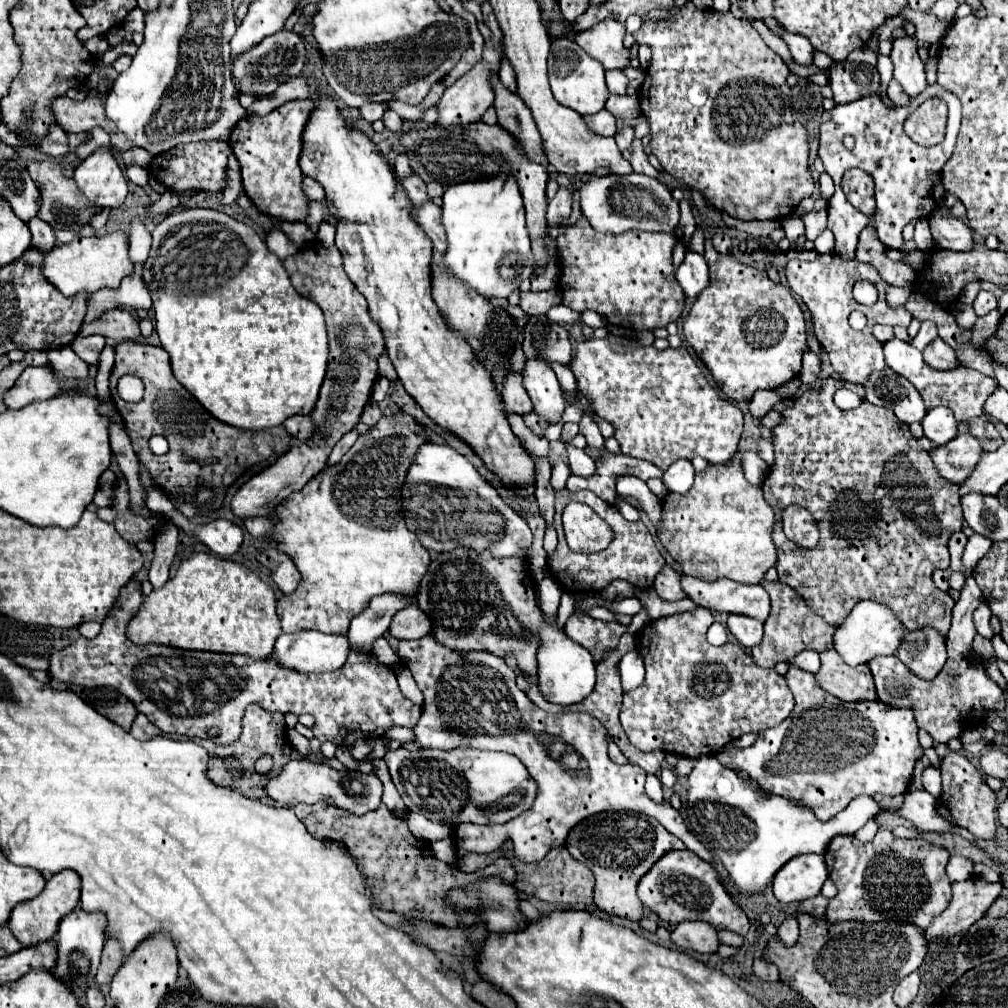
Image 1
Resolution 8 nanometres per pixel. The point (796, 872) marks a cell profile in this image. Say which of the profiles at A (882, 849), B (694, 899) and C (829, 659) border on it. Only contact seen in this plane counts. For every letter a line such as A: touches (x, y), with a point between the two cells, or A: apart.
A: touches (826, 867)
B: apart
C: apart

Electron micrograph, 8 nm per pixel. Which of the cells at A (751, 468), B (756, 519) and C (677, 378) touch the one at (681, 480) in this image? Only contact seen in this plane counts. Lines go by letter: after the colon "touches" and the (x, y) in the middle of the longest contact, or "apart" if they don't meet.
A: apart
B: touches (687, 491)
C: touches (674, 461)

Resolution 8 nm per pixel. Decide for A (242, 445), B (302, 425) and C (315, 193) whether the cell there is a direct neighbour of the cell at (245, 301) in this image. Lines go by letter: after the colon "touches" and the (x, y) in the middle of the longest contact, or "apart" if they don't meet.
A: touches (213, 415)
B: touches (294, 415)
C: apart

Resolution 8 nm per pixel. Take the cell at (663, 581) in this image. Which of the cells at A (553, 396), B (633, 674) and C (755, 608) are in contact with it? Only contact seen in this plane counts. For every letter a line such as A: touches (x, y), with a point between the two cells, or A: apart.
A: apart
B: apart
C: touches (681, 587)

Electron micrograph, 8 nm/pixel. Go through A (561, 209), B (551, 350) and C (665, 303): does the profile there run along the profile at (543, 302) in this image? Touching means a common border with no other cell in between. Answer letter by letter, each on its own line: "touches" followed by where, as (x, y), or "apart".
A: apart
B: touches (538, 315)
C: touches (560, 295)

